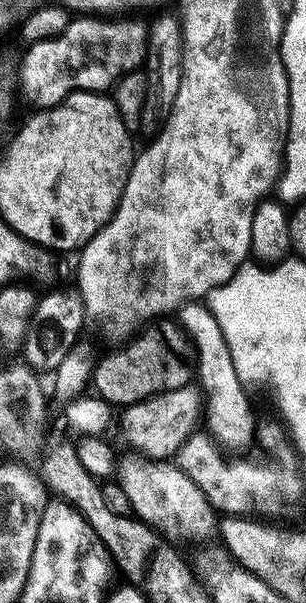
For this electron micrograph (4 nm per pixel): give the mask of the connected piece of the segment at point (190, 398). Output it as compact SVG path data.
M189 384L125 406L121 414L124 415L120 418L120 434L126 445L133 446L145 459L168 460L197 427L196 420L202 416L202 394L195 385Z

